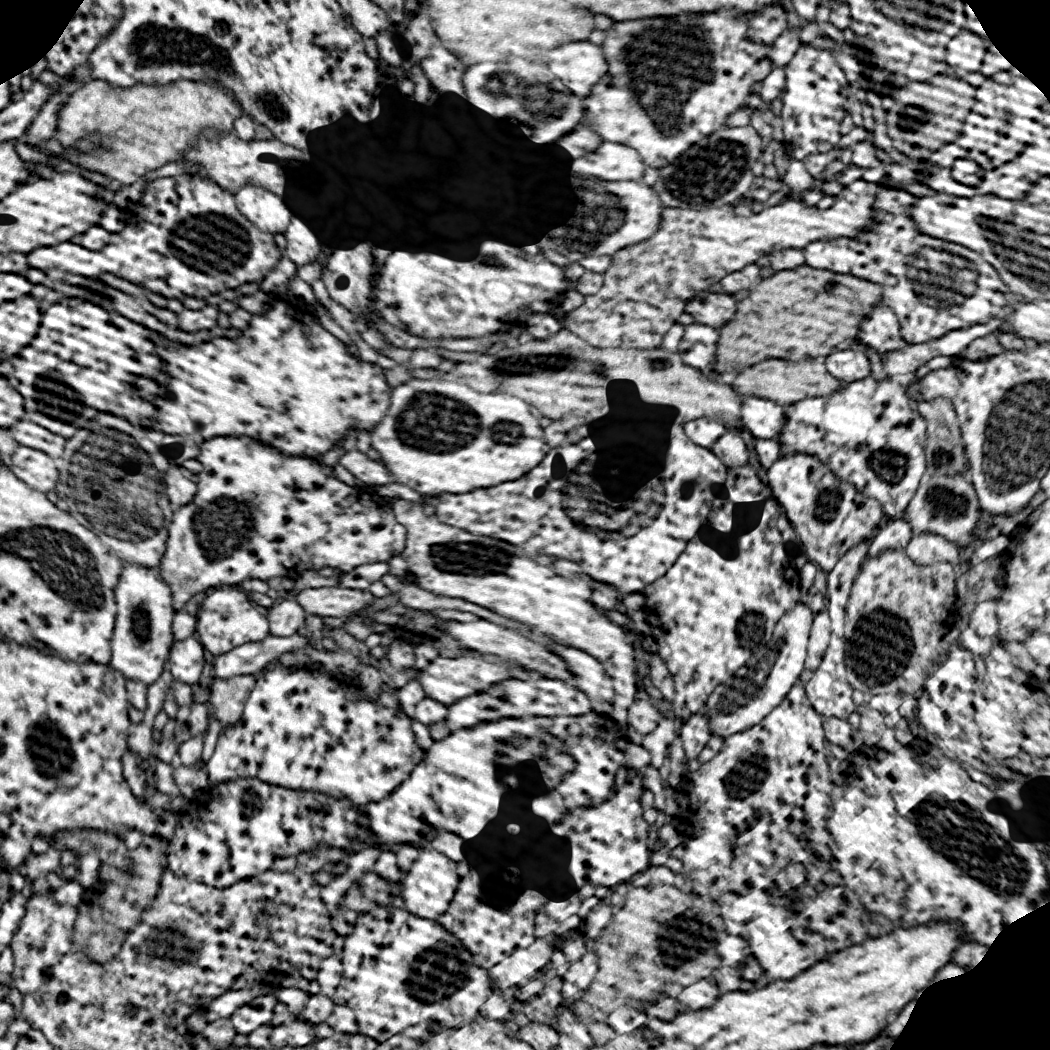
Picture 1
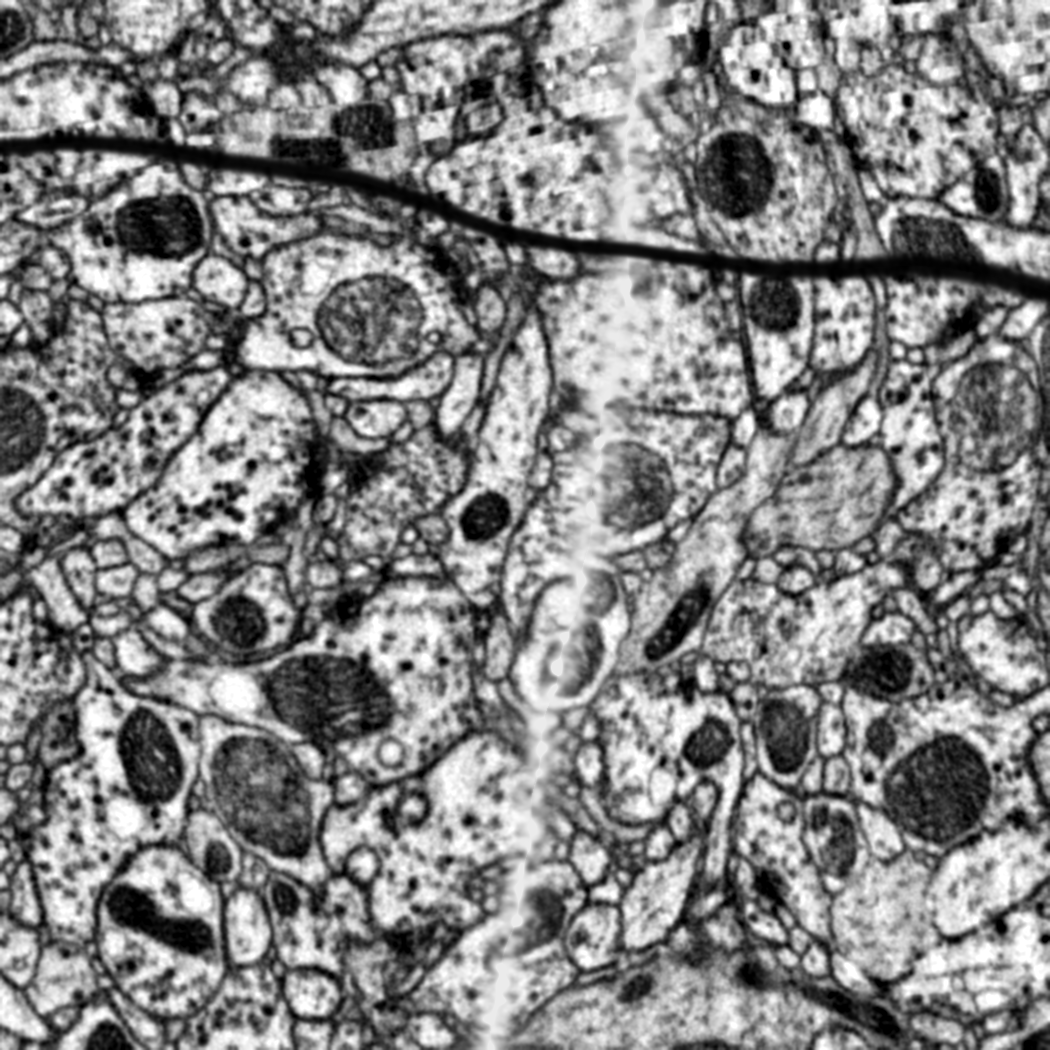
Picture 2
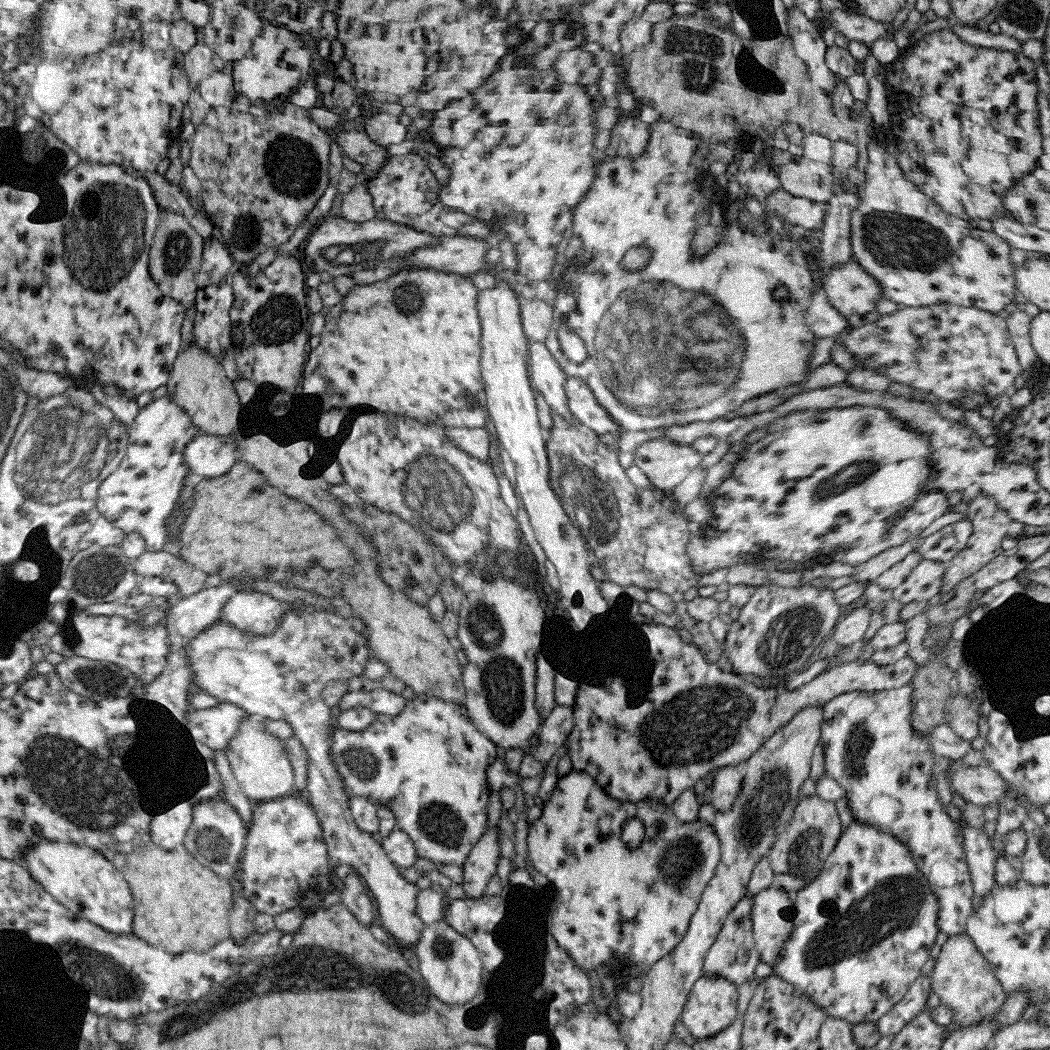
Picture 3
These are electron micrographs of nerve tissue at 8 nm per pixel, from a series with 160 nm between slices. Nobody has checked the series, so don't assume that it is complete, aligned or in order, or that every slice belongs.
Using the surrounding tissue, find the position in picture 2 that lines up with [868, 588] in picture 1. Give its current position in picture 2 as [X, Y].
[759, 236]

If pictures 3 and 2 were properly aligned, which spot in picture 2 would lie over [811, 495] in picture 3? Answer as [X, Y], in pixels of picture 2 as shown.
[251, 469]

